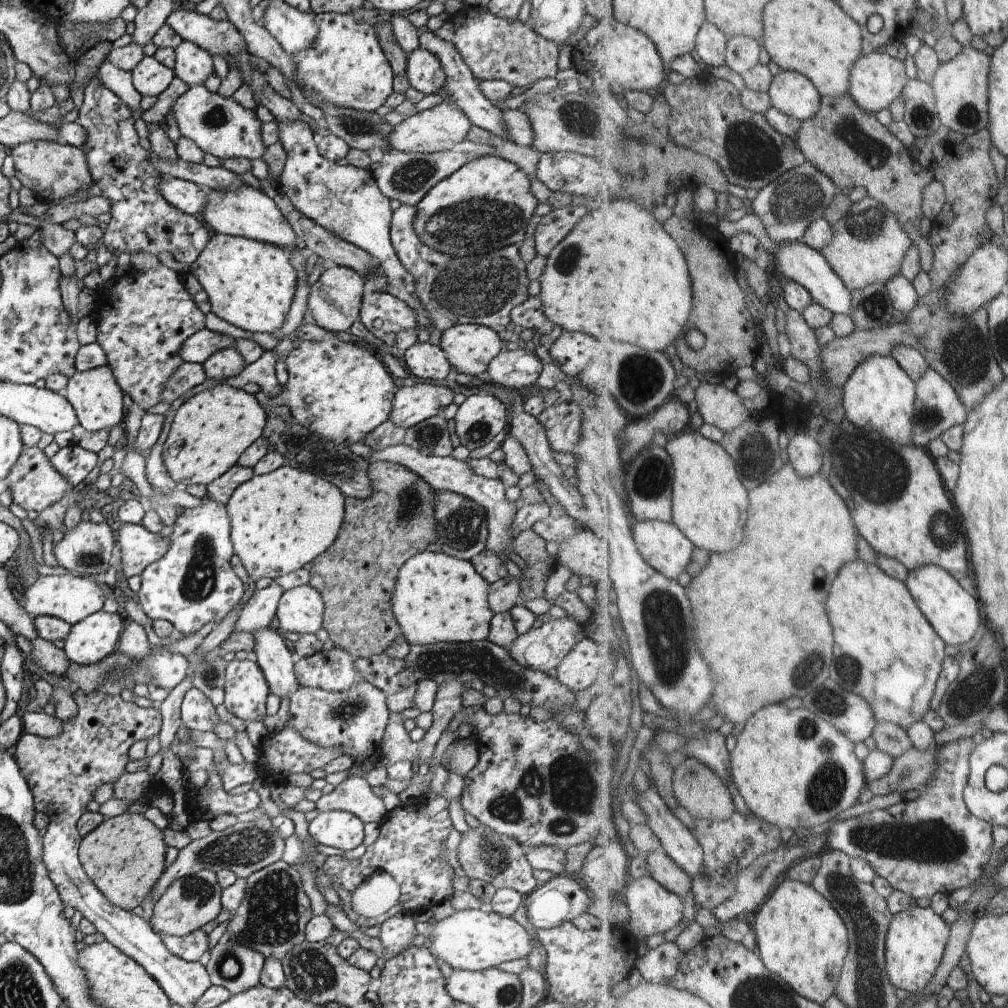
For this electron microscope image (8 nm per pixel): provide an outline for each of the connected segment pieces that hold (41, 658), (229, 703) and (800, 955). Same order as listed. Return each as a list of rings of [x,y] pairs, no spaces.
[[[41,637],[33,639],[31,646],[31,658],[36,667],[51,675],[66,676],[71,663],[62,649],[56,648],[52,642],[43,640]]]
[[[235,659],[226,666],[224,707],[246,722],[262,721],[270,690],[256,660]]]
[[[791,877],[782,879],[776,892],[769,896],[763,907],[756,914],[754,924],[758,935],[758,948],[761,957],[770,971],[781,975],[792,987],[809,1000],[826,1005],[839,990],[843,973],[851,952],[851,934],[849,924],[834,903],[824,896],[815,884],[808,884]]]

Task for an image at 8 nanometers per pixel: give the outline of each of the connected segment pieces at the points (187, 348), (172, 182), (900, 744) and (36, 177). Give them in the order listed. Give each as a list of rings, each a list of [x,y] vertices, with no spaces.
[[[208,329],[186,338],[177,353],[183,362],[203,364],[213,353],[233,347],[233,338]]]
[[[163,176],[159,188],[163,198],[171,206],[189,216],[196,216],[206,209],[206,190],[195,183],[177,177]]]
[[[880,721],[874,738],[878,748],[890,752],[896,759],[915,748],[908,730],[894,722]]]
[[[29,141],[17,145],[8,154],[14,159],[15,177],[30,188],[38,200],[60,200],[88,188],[92,183],[85,153],[76,146],[60,141]]]

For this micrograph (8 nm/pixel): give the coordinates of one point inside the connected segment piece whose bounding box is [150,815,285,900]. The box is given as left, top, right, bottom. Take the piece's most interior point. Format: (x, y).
(247, 847)

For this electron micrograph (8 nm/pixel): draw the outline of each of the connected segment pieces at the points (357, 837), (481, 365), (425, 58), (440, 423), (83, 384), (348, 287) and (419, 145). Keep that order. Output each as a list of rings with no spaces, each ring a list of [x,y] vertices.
[[[322,811],[309,825],[310,836],[318,844],[344,851],[355,849],[365,838],[365,824],[345,811]]]
[[[461,323],[441,332],[439,347],[446,354],[449,366],[454,371],[476,377],[486,374],[490,362],[502,351],[499,334],[492,328]]]
[[[423,47],[408,54],[405,76],[411,87],[425,96],[435,94],[447,82],[440,59]]]
[[[439,413],[408,428],[404,436],[404,445],[409,445],[424,455],[451,457],[453,447],[446,418]]]
[[[108,365],[86,371],[76,371],[67,381],[66,387],[63,393],[64,398],[74,408],[78,424],[87,432],[101,432],[102,430],[112,429],[112,427],[116,425],[123,425],[123,421],[126,418],[123,394],[116,383],[113,371]]]
[[[328,265],[328,269],[311,286],[308,298],[308,309],[317,325],[332,333],[349,330],[360,319],[365,280],[362,275],[341,265]]]
[[[450,95],[443,98],[433,108],[423,112],[413,113],[404,122],[393,128],[390,136],[391,150],[403,151],[404,153],[440,153],[450,151],[456,144],[466,140],[467,135],[473,128],[468,116],[460,110]]]

